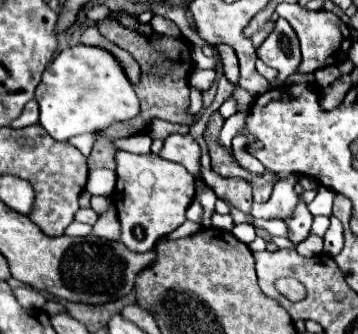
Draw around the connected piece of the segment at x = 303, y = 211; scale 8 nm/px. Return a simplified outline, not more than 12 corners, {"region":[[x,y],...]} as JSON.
{"region":[[300,200],[294,214],[282,218],[288,240],[300,244],[308,238],[312,214]]}

